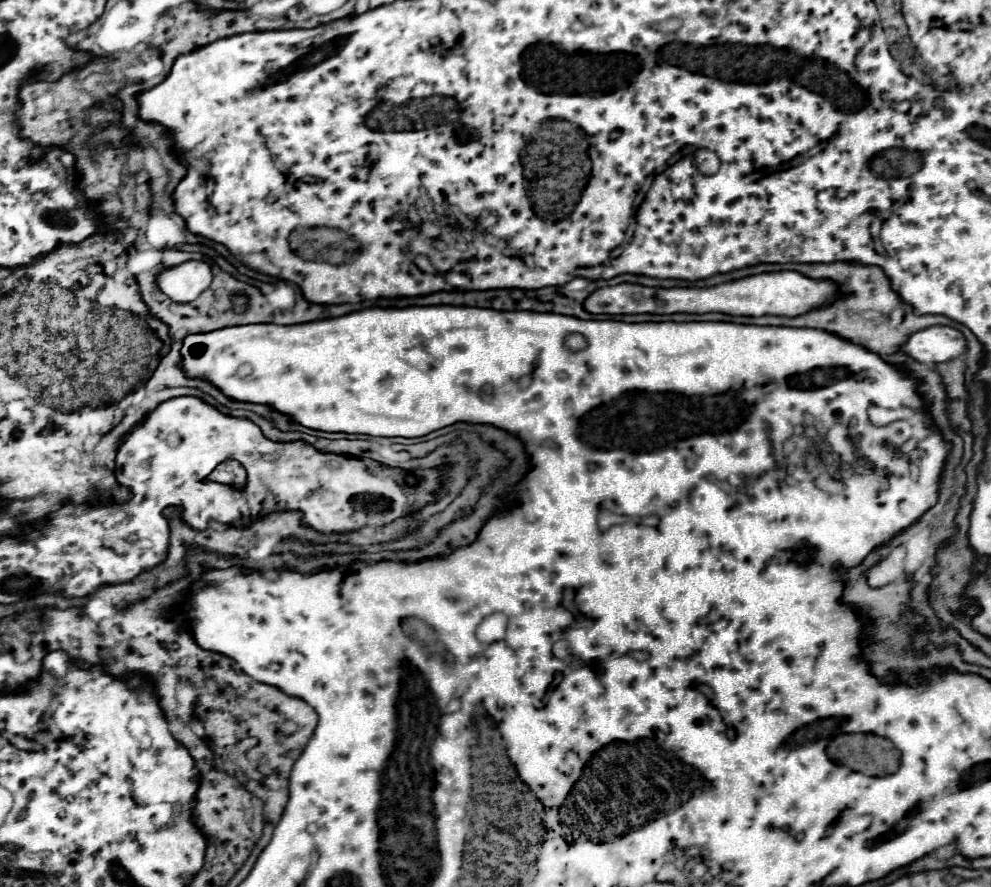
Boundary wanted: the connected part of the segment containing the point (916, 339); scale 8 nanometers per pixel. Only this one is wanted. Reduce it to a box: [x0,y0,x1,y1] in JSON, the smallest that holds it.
[903,326,967,362]

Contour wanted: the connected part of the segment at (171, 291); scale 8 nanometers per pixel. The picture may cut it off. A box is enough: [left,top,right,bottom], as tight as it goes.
[157,260,211,302]

